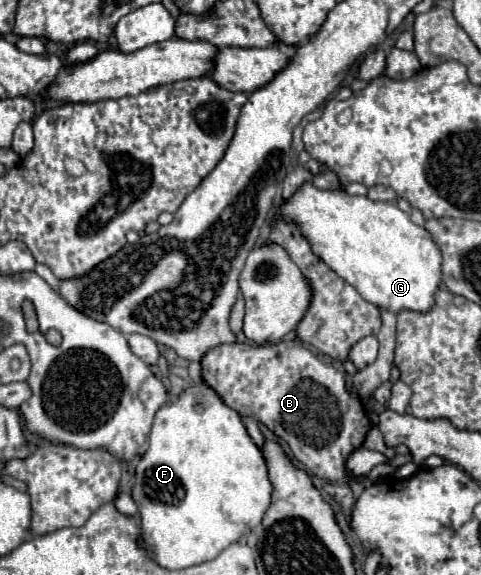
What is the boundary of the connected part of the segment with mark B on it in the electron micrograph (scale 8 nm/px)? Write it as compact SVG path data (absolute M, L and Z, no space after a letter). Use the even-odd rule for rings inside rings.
M279 341L273 345L251 345L251 343L229 343L213 347L203 359L203 381L223 399L225 405L235 409L239 415L251 415L265 423L277 437L285 439L293 455L317 477L331 477L333 483L351 483L353 477L345 463L349 455L359 449L365 435L373 427L367 409L361 399L353 397L345 387L345 377L333 367L319 361L299 341Z

